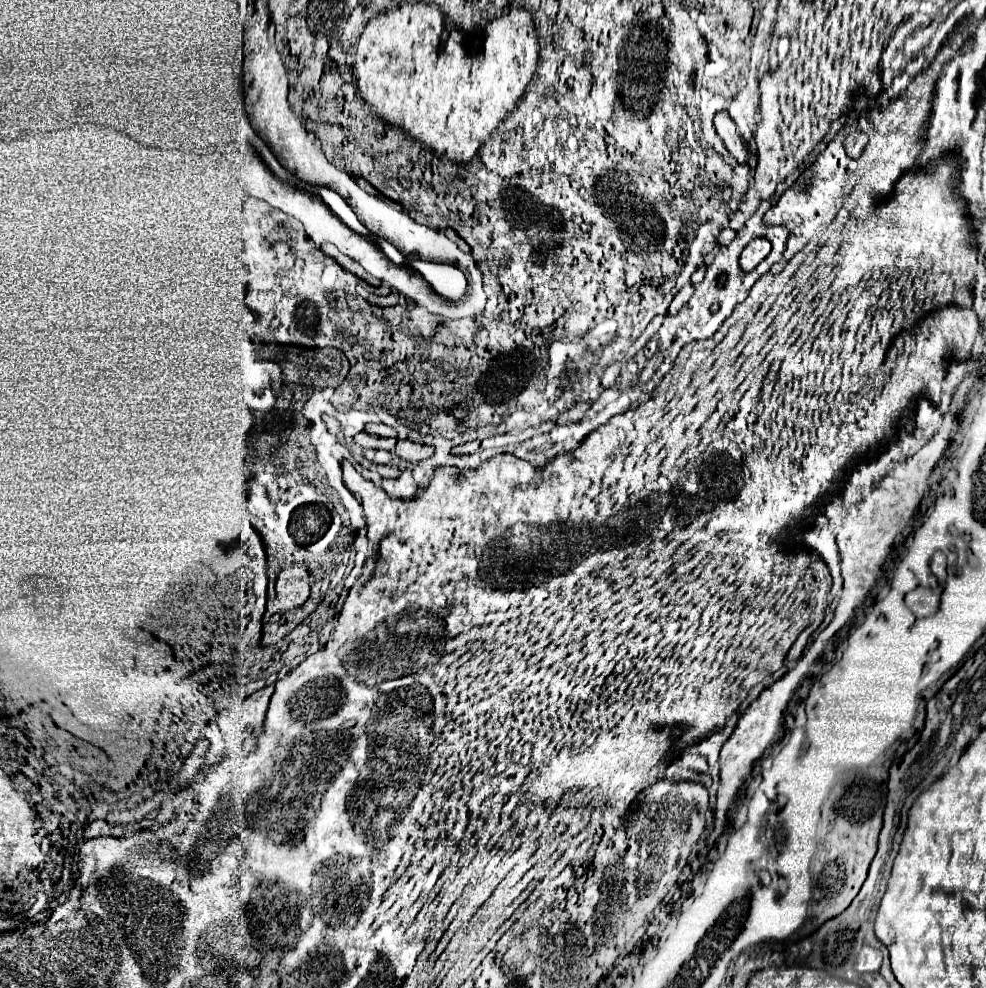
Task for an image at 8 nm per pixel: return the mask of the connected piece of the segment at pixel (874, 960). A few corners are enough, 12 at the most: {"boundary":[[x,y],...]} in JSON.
{"boundary":[[864,944],[854,968],[876,972],[882,964],[882,952]]}

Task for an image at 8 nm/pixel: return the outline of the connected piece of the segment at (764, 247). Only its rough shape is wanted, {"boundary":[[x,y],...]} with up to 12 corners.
{"boundary":[[764,240],[748,244],[740,256],[744,272],[754,270],[768,254]]}

